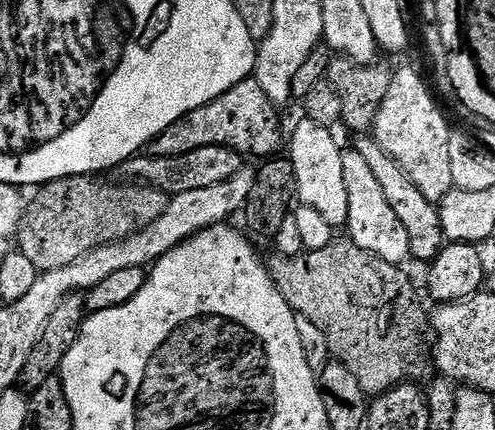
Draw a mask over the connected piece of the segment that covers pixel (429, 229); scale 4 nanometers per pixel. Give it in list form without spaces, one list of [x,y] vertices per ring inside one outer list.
[[[360,136],[355,139],[354,149],[362,160],[366,160],[366,165],[374,172],[375,179],[378,180],[379,187],[386,194],[386,201],[389,206],[394,208],[398,215],[398,220],[402,220],[402,228],[406,228],[406,236],[410,238],[410,252],[415,261],[431,263],[433,258],[438,256],[440,249],[446,245],[446,239],[442,232],[442,220],[437,203],[426,200],[418,188],[414,188],[414,180],[402,172],[402,168],[378,143],[375,137]]]

